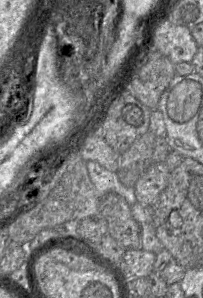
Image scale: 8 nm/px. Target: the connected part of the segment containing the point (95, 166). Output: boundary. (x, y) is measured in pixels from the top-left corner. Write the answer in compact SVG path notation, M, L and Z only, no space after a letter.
M86 161L86 167L99 198L108 193L116 193L122 196L130 206L137 203L134 188L124 186L116 172L106 170L95 161Z

